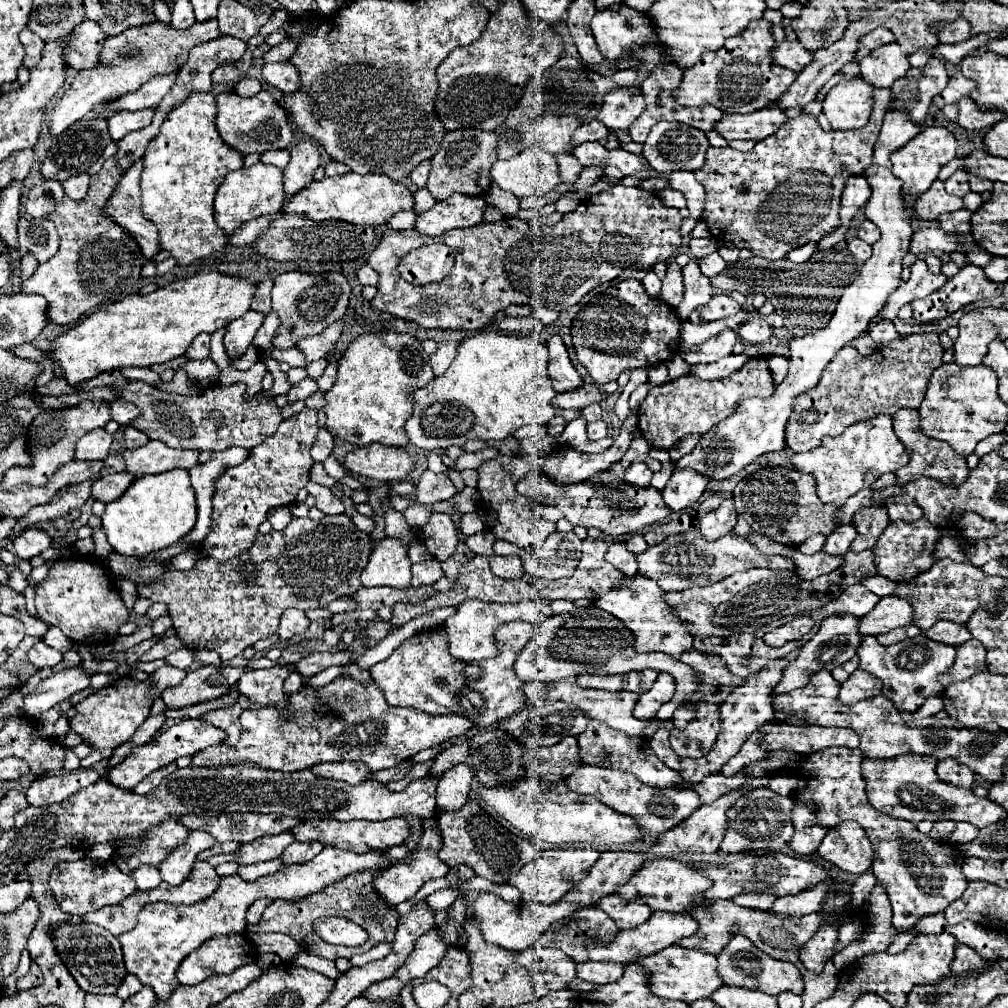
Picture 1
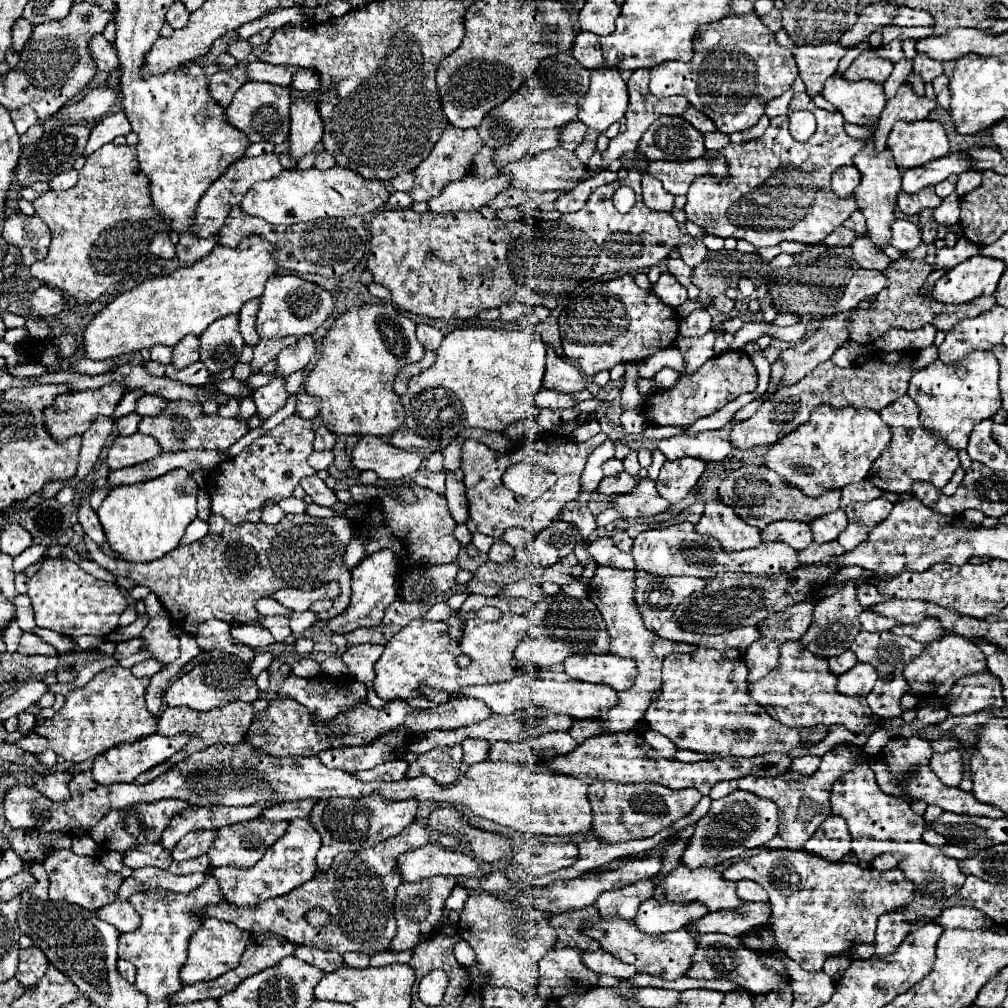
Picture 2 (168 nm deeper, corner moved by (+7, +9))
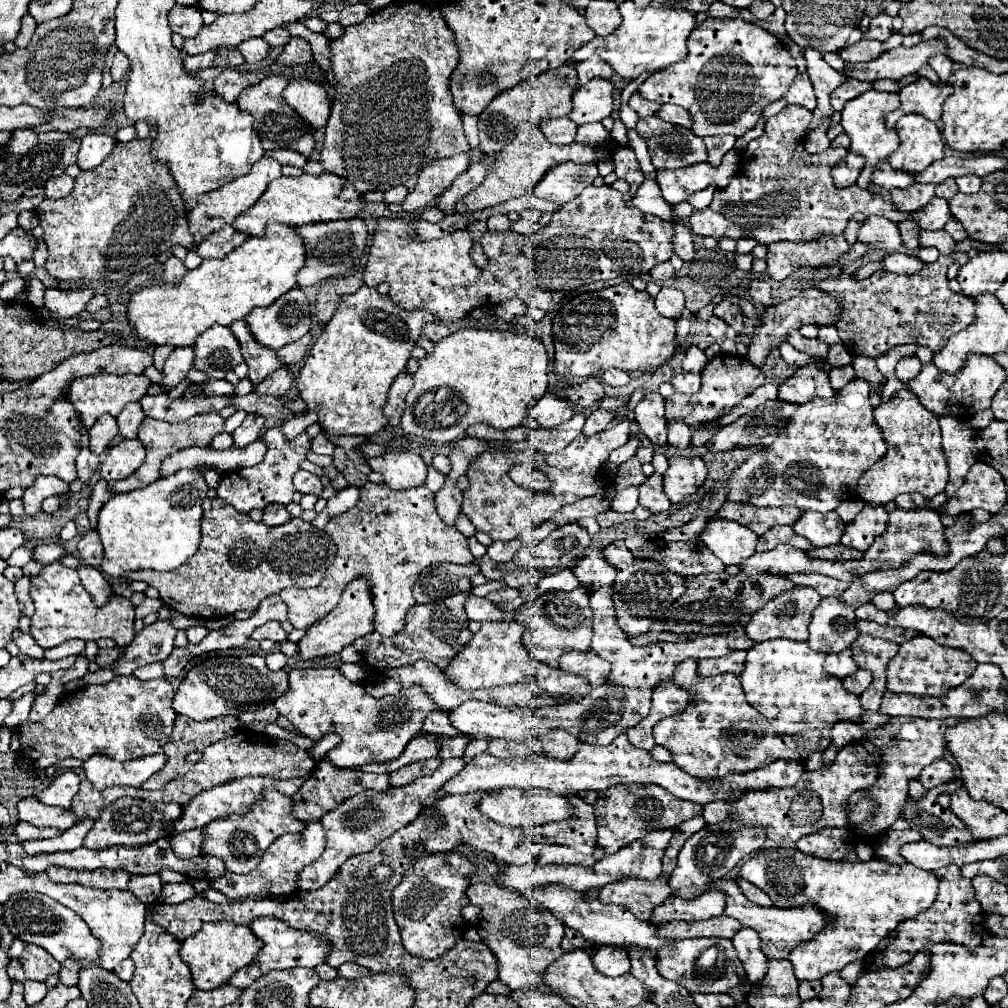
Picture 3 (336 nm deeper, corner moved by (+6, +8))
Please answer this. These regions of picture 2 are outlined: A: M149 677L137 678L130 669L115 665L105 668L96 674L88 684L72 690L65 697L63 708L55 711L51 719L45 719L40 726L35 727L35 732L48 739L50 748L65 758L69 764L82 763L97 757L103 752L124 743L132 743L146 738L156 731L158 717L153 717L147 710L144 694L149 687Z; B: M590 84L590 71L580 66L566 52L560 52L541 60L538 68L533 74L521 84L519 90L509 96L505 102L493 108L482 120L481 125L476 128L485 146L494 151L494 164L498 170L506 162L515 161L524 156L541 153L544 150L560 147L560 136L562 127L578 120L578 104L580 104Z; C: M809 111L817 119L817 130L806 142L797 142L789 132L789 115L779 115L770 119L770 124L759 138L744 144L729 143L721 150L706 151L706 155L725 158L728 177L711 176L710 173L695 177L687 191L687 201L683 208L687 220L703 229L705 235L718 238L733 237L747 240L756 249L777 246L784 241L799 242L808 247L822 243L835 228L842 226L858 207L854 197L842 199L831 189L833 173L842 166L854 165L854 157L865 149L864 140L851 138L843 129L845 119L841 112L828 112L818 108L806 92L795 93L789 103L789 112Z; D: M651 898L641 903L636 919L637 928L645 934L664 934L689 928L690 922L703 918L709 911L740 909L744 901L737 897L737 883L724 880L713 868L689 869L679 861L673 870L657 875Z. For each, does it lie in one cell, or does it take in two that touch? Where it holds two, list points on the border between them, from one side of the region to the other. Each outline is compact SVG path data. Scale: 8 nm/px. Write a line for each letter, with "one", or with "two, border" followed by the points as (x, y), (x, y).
A: one
B: two, border (561, 127), (523, 129), (509, 143), (493, 150)
C: one
D: two, border (652, 897), (659, 901), (677, 903), (698, 901), (709, 910)

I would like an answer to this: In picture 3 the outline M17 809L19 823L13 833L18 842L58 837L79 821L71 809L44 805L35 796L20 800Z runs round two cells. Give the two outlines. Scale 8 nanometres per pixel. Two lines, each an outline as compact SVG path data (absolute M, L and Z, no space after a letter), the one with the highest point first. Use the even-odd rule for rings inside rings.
M35 796L20 800L17 809L19 821L30 823L34 827L55 828L65 832L79 821L71 809L44 805Z
M19 821L13 830L17 837L18 842L30 841L30 840L43 840L50 839L60 836L61 831L55 828L40 828L30 825L30 823L25 823Z

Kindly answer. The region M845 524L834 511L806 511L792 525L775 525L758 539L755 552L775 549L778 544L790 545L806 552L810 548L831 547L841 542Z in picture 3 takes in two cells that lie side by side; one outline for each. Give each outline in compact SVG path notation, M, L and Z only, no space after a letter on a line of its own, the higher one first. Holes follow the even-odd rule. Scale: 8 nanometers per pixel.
M806 511L791 525L797 535L805 537L811 548L831 547L841 542L845 524L834 511Z
M775 525L758 539L755 552L771 551L778 544L790 545L804 552L811 548L811 543L805 537L794 533L791 525Z

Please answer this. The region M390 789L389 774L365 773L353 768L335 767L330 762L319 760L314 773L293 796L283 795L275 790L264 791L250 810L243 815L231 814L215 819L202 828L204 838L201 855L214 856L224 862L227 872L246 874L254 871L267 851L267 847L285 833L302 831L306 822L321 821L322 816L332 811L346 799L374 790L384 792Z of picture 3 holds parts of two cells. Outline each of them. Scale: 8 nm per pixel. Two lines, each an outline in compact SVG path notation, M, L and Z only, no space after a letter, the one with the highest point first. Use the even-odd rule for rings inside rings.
M319 760L314 773L309 777L302 788L293 795L293 812L300 821L321 821L322 816L332 811L338 804L346 799L362 794L363 791L374 790L384 792L390 789L389 774L365 773L353 768L335 767L330 762Z
M275 790L264 791L254 803L250 810L243 815L231 814L227 817L215 819L202 828L204 838L201 845L201 855L214 856L224 862L227 872L246 874L254 871L256 866L267 851L267 847L285 833L296 833L302 831L306 822L300 821L293 812L293 796L283 795Z

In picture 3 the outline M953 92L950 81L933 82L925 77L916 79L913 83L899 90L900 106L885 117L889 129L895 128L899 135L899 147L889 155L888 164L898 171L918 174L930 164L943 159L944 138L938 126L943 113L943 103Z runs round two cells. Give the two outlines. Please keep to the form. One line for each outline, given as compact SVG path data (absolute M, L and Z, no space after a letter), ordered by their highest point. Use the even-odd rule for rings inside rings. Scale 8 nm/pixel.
M925 77L899 90L900 106L885 117L889 129L895 128L898 119L906 114L923 115L930 121L939 122L943 113L943 103L953 92L950 81L933 82Z
M911 113L898 119L895 130L899 147L887 158L894 169L918 174L944 158L945 142L937 122Z

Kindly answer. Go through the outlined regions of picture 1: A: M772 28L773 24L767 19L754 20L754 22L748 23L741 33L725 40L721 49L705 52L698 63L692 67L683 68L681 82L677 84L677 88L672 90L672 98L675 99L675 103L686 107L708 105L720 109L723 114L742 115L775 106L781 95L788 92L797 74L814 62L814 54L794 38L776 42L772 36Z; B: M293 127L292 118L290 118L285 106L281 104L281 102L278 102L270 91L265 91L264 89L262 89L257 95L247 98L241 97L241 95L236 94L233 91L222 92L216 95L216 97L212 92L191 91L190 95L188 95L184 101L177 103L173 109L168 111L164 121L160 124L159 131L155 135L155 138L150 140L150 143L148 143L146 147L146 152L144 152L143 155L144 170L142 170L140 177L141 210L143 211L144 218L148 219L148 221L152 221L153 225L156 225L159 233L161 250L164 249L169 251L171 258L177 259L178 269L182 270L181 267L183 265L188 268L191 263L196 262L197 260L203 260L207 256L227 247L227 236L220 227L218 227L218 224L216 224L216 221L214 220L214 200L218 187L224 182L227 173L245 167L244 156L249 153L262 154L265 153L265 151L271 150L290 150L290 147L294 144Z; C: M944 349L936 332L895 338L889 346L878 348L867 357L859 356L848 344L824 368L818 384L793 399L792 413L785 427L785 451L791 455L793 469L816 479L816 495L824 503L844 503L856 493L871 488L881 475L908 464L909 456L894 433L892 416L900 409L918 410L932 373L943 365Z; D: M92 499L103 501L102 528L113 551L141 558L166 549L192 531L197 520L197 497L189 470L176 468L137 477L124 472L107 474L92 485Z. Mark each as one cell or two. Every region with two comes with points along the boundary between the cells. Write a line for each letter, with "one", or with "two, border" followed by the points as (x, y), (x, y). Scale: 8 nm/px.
A: two, border (777, 42), (771, 51), (772, 58), (777, 64), (790, 68), (797, 73)
B: two, border (215, 97), (217, 109), (215, 126), (217, 132), (225, 142), (244, 155)
C: two, border (891, 416), (879, 413), (857, 420), (837, 434), (826, 434), (813, 448), (790, 453)
D: two, border (137, 478), (118, 498), (105, 504)

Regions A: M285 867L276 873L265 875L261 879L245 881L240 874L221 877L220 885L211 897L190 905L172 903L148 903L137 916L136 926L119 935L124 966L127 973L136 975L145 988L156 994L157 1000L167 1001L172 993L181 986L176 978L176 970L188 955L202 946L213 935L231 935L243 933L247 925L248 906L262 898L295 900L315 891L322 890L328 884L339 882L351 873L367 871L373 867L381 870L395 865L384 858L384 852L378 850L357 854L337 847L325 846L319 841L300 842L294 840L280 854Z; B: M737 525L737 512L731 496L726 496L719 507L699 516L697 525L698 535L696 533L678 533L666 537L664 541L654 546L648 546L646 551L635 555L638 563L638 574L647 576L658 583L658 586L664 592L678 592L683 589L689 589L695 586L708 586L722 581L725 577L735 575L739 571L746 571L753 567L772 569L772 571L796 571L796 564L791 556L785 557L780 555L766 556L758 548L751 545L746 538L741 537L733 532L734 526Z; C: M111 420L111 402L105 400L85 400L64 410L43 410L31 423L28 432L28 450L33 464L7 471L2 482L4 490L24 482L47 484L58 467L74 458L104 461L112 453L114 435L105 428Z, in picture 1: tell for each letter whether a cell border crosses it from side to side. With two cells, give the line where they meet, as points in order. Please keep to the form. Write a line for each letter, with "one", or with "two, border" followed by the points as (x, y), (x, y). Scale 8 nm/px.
A: two, border (325, 846), (309, 860), (285, 866)
B: two, border (700, 530), (708, 539), (715, 539), (732, 532)
C: two, border (104, 428), (96, 427), (87, 432), (75, 444), (74, 457)

